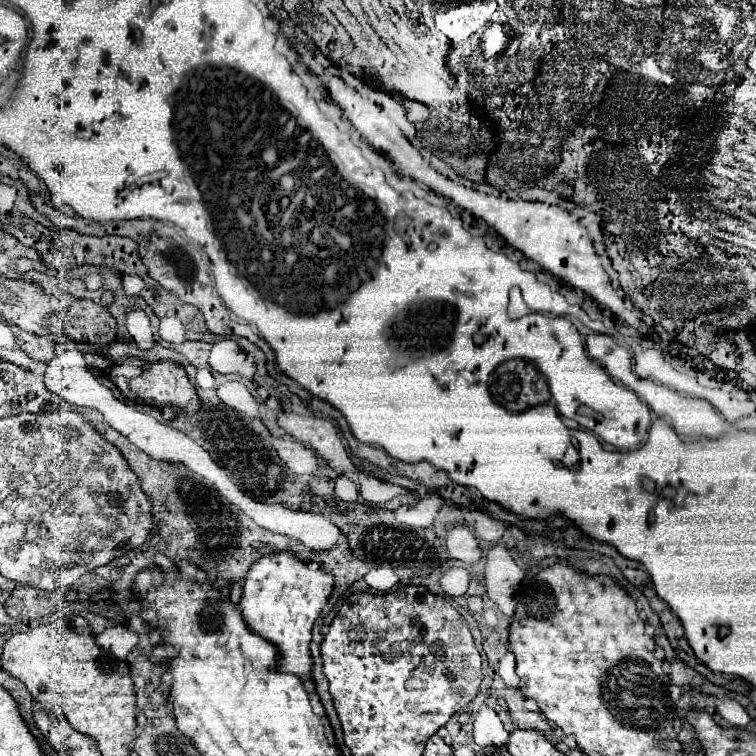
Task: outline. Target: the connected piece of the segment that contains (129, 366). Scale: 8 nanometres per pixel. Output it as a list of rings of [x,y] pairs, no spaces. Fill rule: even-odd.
[[[127,359],[123,365],[117,365],[111,369],[109,379],[119,387],[119,391],[137,403],[145,403],[151,407],[179,407],[187,413],[197,413],[201,407],[201,399],[197,397],[195,385],[189,381],[185,369],[173,361],[163,361],[163,363],[153,363],[145,365],[141,359]]]

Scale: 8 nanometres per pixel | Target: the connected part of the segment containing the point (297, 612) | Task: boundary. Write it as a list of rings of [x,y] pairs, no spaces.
[[[277,553],[261,557],[249,569],[243,587],[239,607],[245,625],[277,647],[279,659],[275,669],[281,673],[293,673],[303,681],[313,681],[313,659],[309,649],[311,629],[333,591],[333,575],[319,567],[309,567],[291,553]]]

